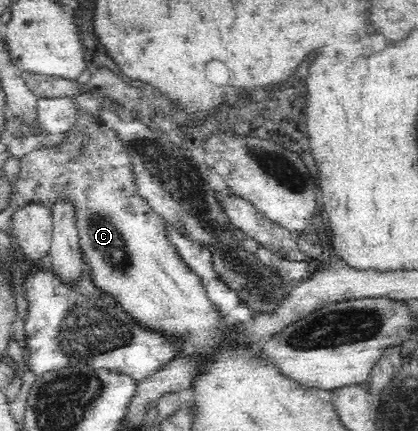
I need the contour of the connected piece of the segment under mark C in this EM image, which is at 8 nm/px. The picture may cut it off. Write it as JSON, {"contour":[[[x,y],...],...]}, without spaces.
{"contour":[[[83,114],[78,119],[76,126],[74,126],[70,134],[69,142],[65,142],[61,146],[54,146],[52,150],[40,148],[34,150],[34,152],[28,152],[20,158],[20,175],[22,175],[22,178],[18,180],[18,192],[21,203],[40,199],[45,201],[45,204],[50,205],[52,208],[52,204],[54,204],[53,200],[56,197],[59,197],[60,195],[72,195],[78,214],[79,246],[80,249],[84,249],[84,253],[86,253],[86,257],[88,257],[88,260],[90,261],[96,276],[96,285],[98,285],[98,288],[102,289],[102,291],[114,293],[118,299],[122,300],[120,303],[128,309],[130,315],[136,317],[140,323],[150,323],[152,325],[157,325],[158,328],[172,329],[172,331],[180,332],[182,335],[186,336],[187,346],[182,355],[185,355],[186,353],[195,353],[196,351],[198,351],[198,353],[212,351],[212,348],[216,346],[216,342],[220,342],[220,340],[224,338],[223,334],[229,332],[217,330],[217,328],[214,327],[215,312],[208,302],[198,279],[184,267],[184,264],[179,260],[176,251],[170,247],[170,243],[168,243],[166,237],[164,237],[164,218],[158,212],[152,210],[142,197],[138,196],[134,179],[129,169],[130,163],[122,143],[117,141],[113,132],[107,126],[104,126],[100,119],[94,120],[91,117],[87,117],[86,114]]]}

